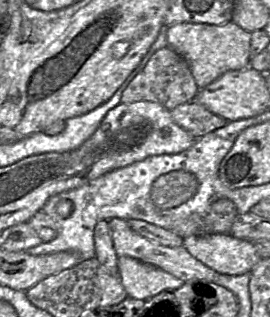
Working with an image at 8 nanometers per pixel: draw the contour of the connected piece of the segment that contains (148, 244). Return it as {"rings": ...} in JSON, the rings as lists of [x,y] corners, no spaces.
{"rings":[[[112,218],[108,222],[113,247],[119,258],[122,256],[135,258],[158,267],[184,282],[191,280],[212,281],[214,279],[216,271],[194,258],[183,245],[179,247],[160,245],[134,232],[127,221],[120,218]]]}

